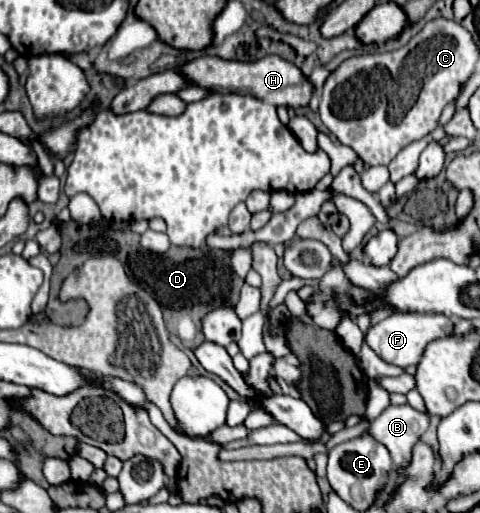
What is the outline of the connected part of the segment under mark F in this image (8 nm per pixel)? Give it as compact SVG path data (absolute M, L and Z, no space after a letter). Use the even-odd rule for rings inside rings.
M392 313L388 319L380 321L376 327L368 329L366 343L376 351L378 357L382 357L386 363L408 367L416 365L420 361L420 355L424 347L440 337L448 337L454 331L454 323L450 323L448 317L442 313Z

